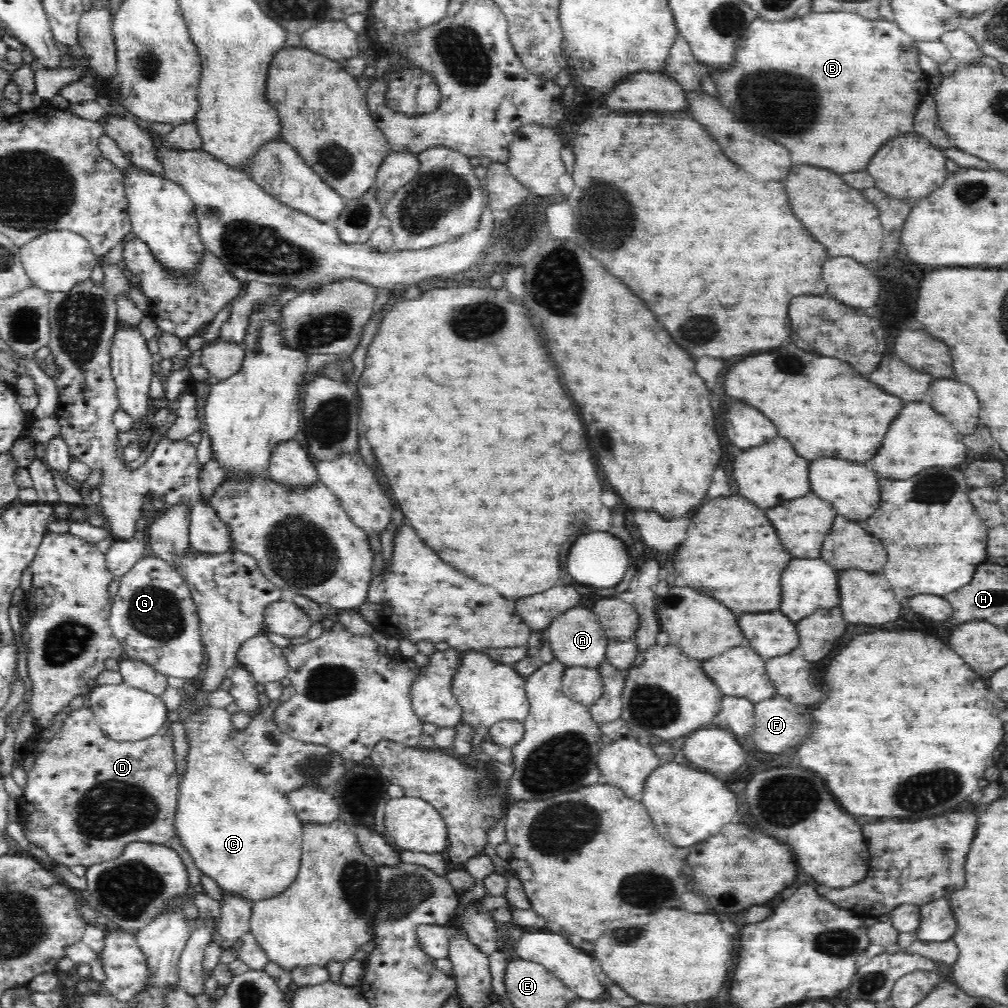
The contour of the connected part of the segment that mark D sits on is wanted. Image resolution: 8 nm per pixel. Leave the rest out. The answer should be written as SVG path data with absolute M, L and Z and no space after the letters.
M82 706L68 714L63 726L47 729L46 734L37 731L24 752L36 755L23 789L24 802L42 814L40 824L36 826L34 822L34 830L24 828L24 834L28 841L58 863L68 867L108 863L119 858L129 842L169 845L175 832L173 818L181 780L176 772L172 736L166 736L162 731L136 742L118 742L110 739L99 728L94 713Z

